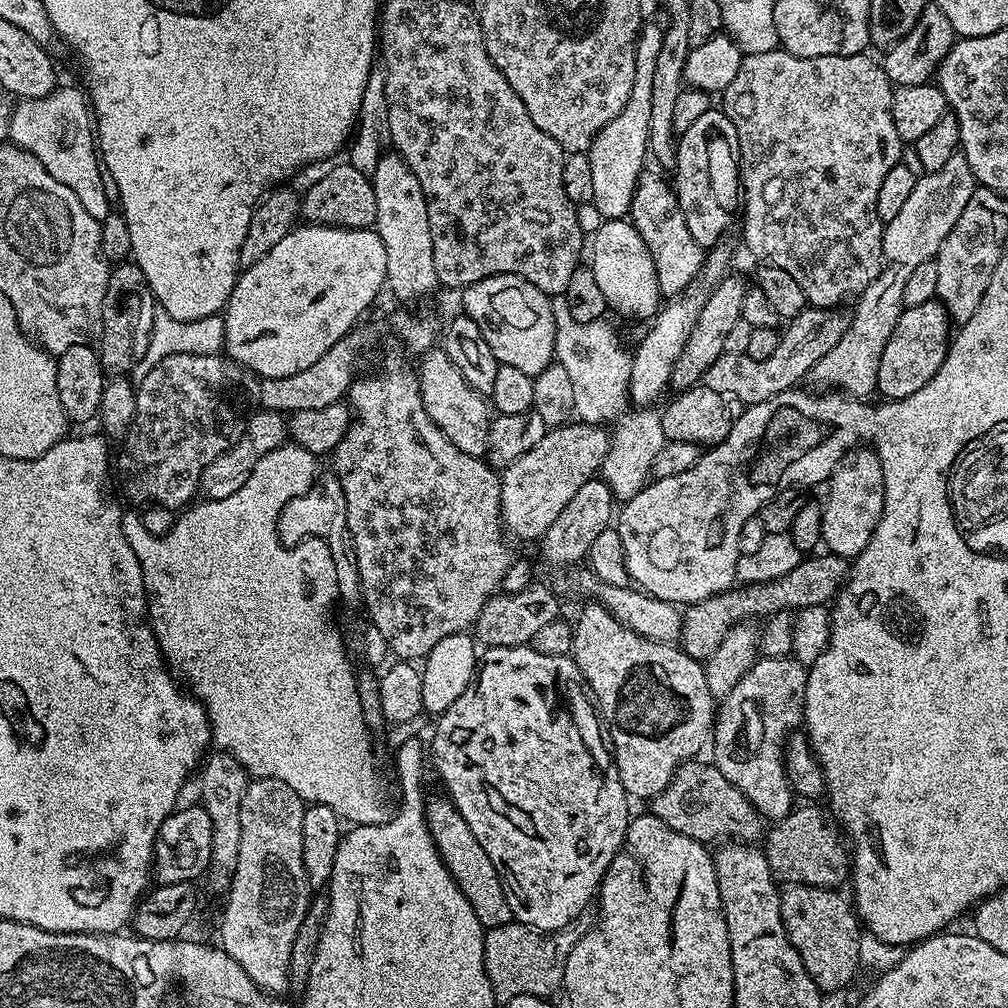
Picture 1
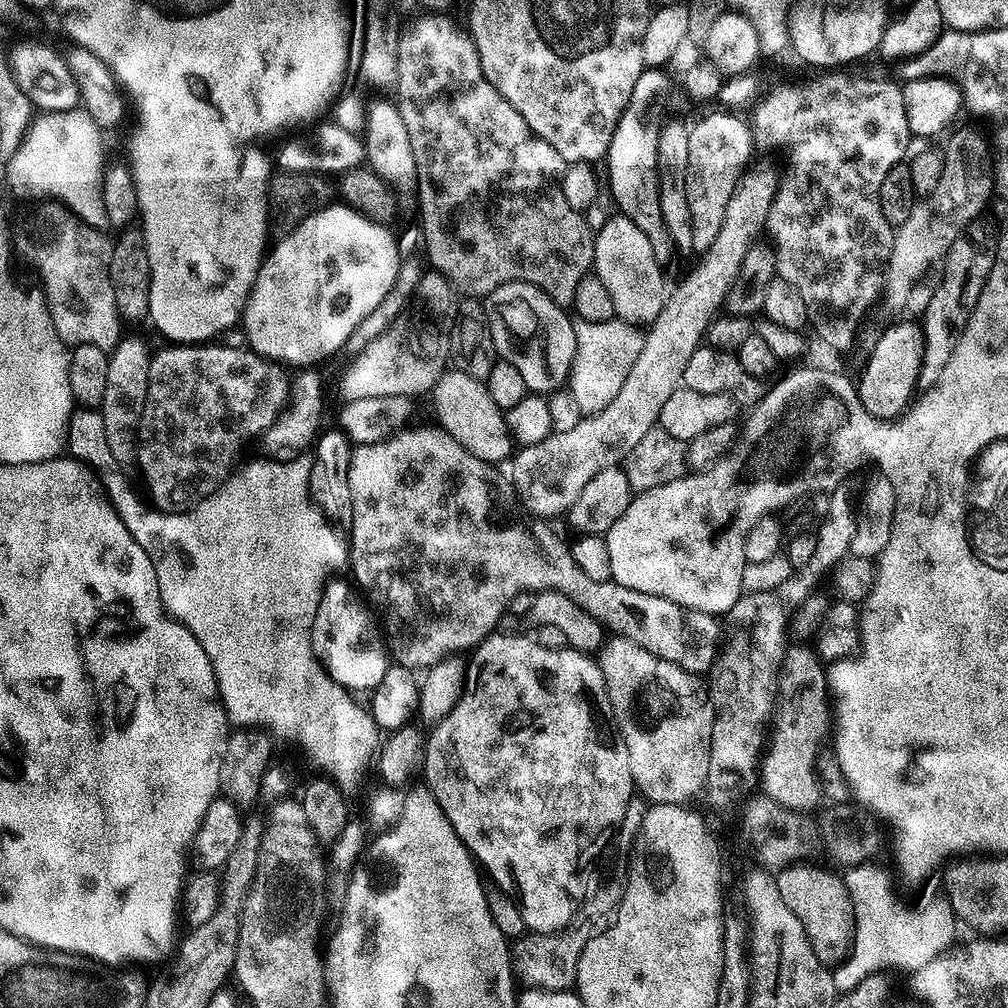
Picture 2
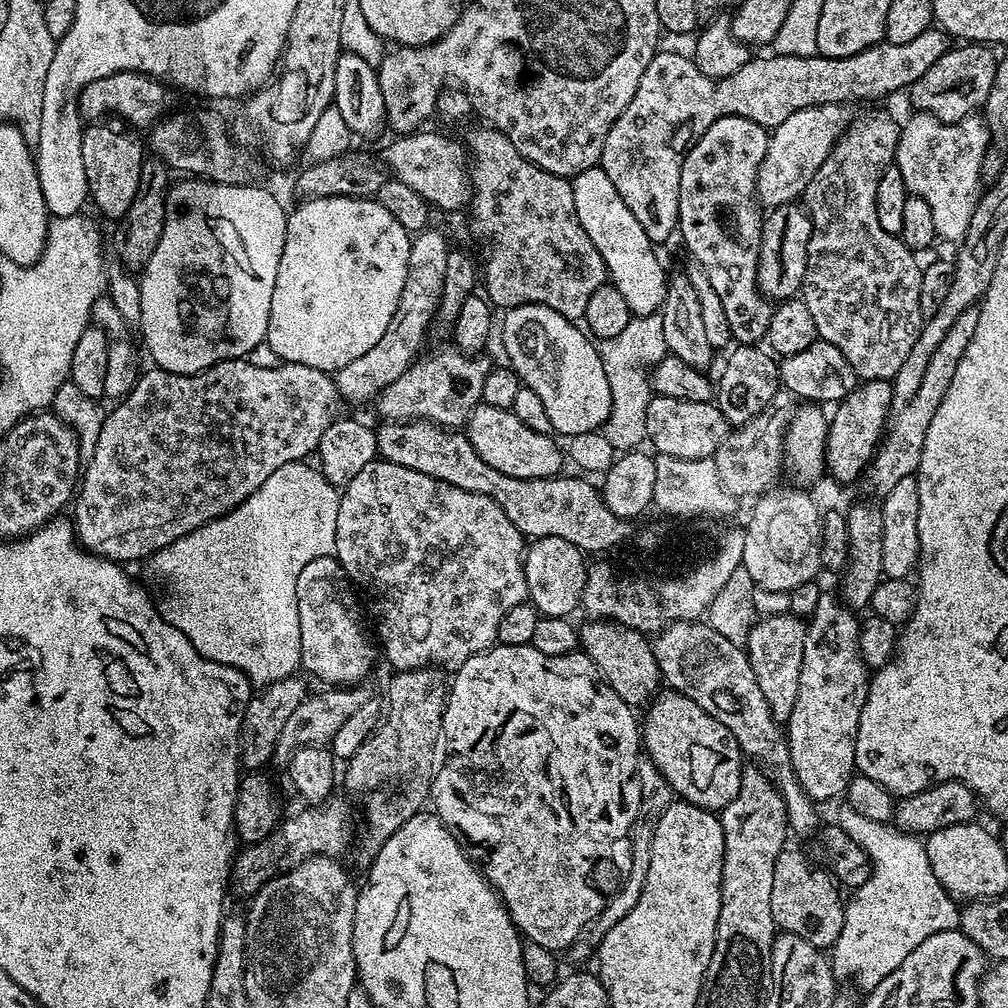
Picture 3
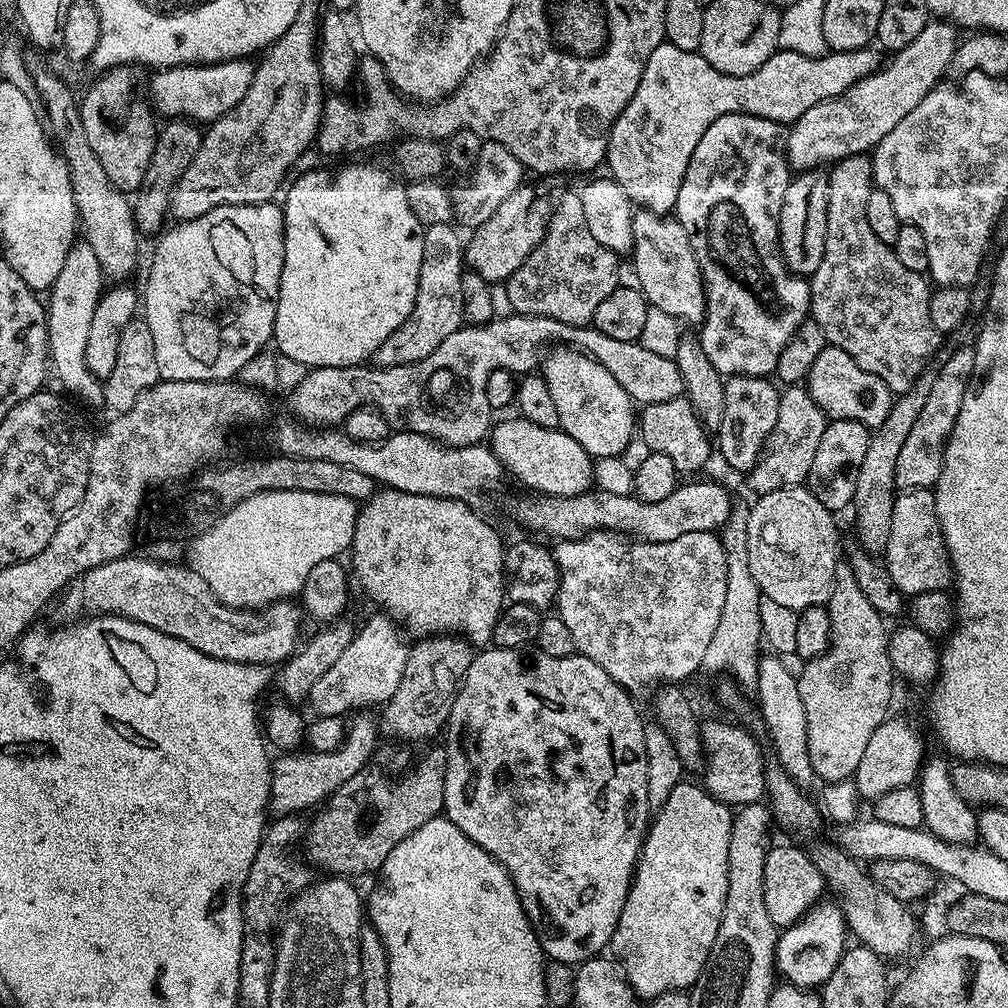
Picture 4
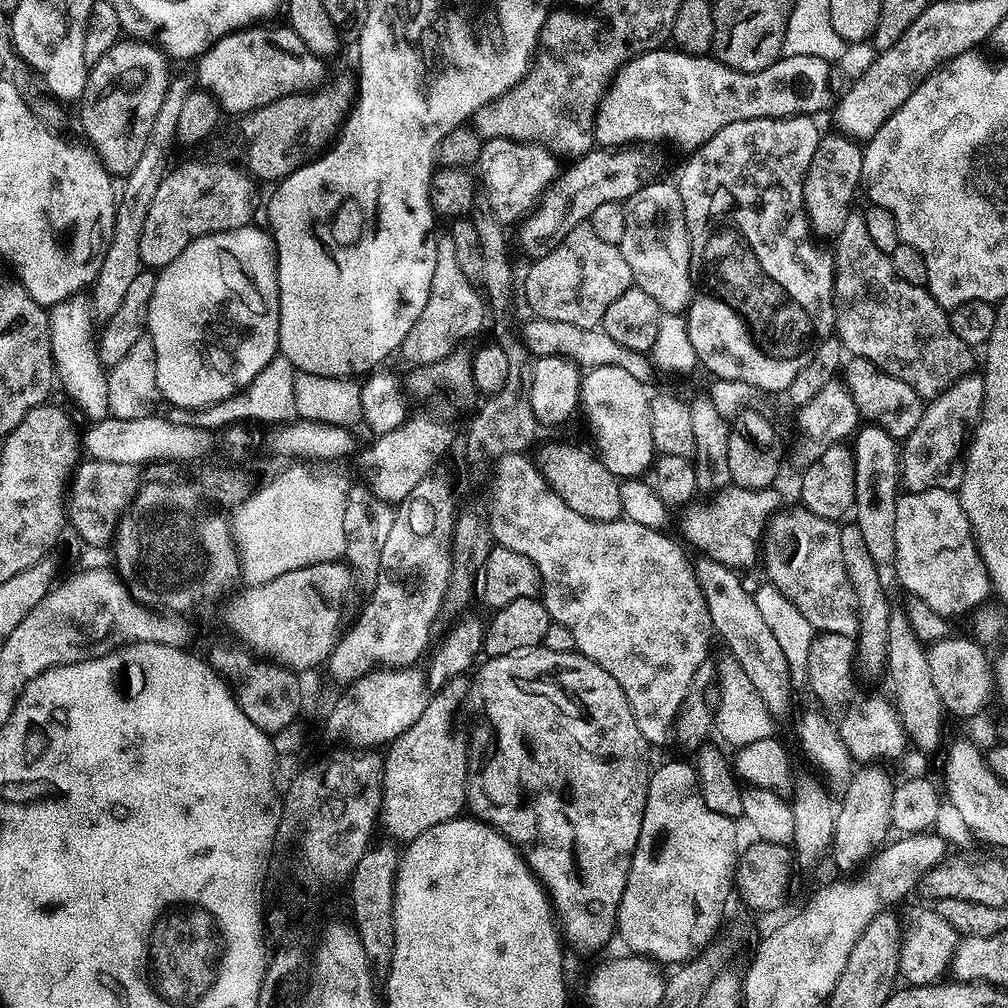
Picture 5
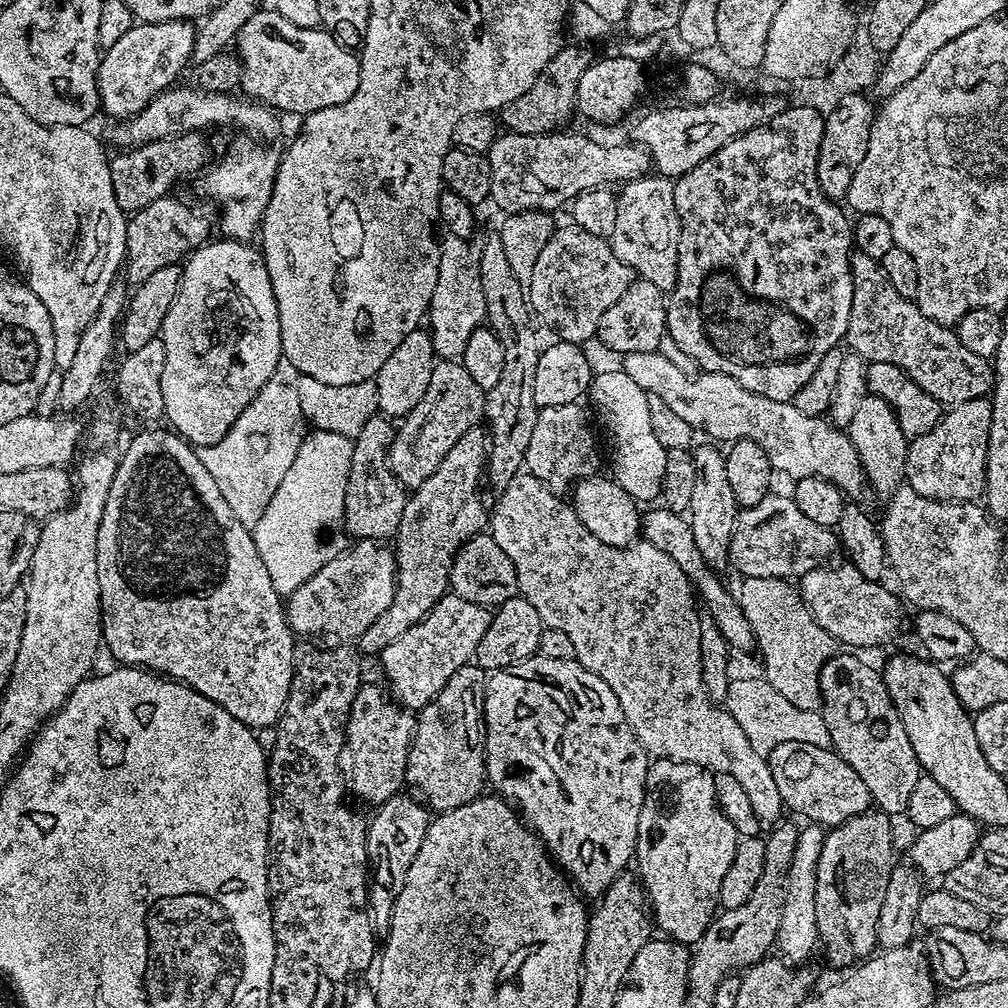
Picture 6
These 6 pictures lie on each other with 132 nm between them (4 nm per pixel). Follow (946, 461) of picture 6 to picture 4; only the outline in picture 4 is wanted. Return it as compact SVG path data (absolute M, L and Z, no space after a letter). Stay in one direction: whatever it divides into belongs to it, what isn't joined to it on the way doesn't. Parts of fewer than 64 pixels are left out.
M971 347L957 349L950 358L937 367L937 378L934 379L930 396L914 426L911 427L902 450L899 451L896 470L897 489L932 488L938 482L940 470L944 465L944 446L948 443L948 436L956 424L964 396L973 383L975 370L976 353Z

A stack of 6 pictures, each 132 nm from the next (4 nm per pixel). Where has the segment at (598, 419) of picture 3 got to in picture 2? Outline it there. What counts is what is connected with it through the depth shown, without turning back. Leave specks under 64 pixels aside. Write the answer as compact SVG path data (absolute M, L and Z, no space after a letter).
M526 282L503 284L486 297L486 319L495 355L522 374L529 393L553 394L569 383L576 339L573 321L567 315L561 305Z

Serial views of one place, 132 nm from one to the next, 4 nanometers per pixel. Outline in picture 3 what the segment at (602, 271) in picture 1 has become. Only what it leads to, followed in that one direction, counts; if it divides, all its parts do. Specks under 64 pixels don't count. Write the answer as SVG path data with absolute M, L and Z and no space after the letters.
M597 166L579 172L571 177L571 181L578 222L582 222L586 234L590 234L590 242L598 246L598 254L602 254L602 262L608 271L607 279L622 293L622 298L626 298L626 306L630 306L633 317L659 313L666 298L668 280L656 257L657 249L652 240L646 238L646 230L638 226L638 218L630 214L603 168Z

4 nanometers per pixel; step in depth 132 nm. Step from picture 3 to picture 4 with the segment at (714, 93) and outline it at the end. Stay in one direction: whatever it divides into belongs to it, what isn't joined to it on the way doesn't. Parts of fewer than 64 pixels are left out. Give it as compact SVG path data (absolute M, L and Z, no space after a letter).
M667 42L659 44L642 70L642 78L638 82L638 88L634 90L634 96L618 114L608 132L606 168L612 171L609 172L611 179L615 180L618 186L622 186L633 205L649 212L671 213L678 202L678 190L682 186L686 166L690 166L690 154L694 154L694 146L698 146L702 134L706 134L706 130L718 117L745 112L767 120L795 122L799 116L806 114L806 110L818 106L832 96L842 95L850 86L854 86L871 72L877 72L882 67L879 55L881 56L881 53L872 46L853 52L829 51L822 56L803 56L777 50L756 72L744 77L730 77L710 66L699 52L678 50L678 46Z

